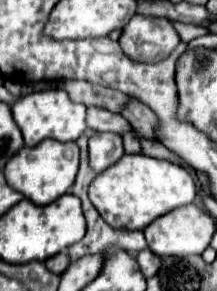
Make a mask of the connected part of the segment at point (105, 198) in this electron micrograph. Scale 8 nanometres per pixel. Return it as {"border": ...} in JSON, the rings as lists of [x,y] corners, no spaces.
{"border":[[[124,154],[116,164],[94,178],[88,194],[94,208],[112,228],[144,230],[150,222],[168,214],[170,210],[192,204],[196,198],[196,186],[192,176],[178,164],[144,154]]]}

